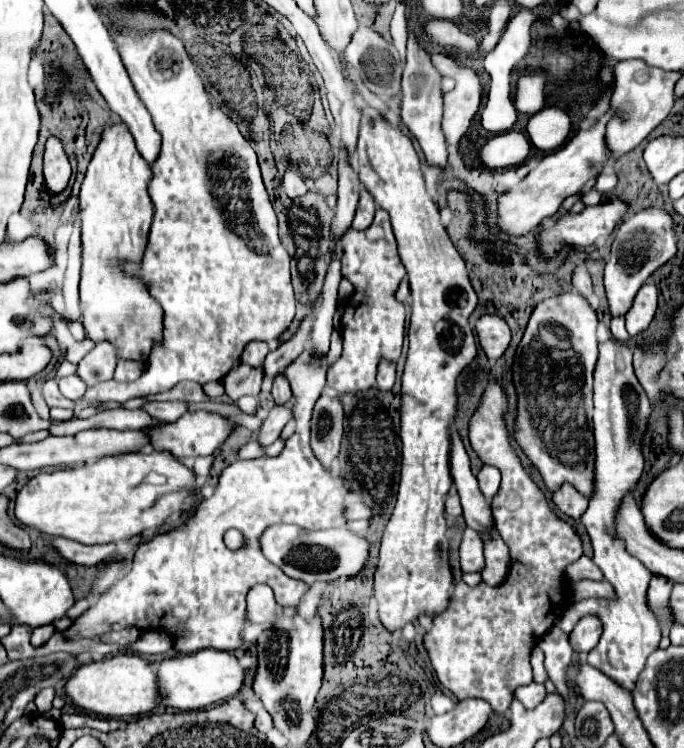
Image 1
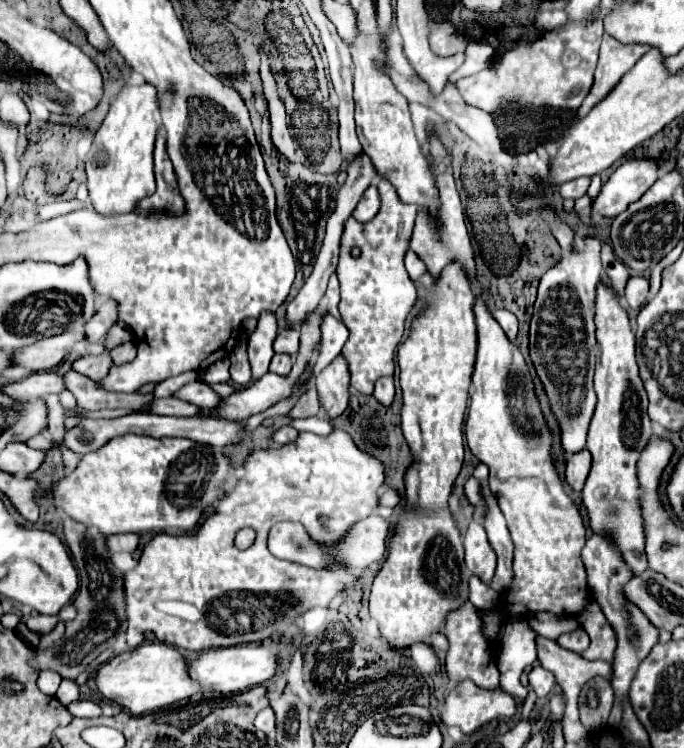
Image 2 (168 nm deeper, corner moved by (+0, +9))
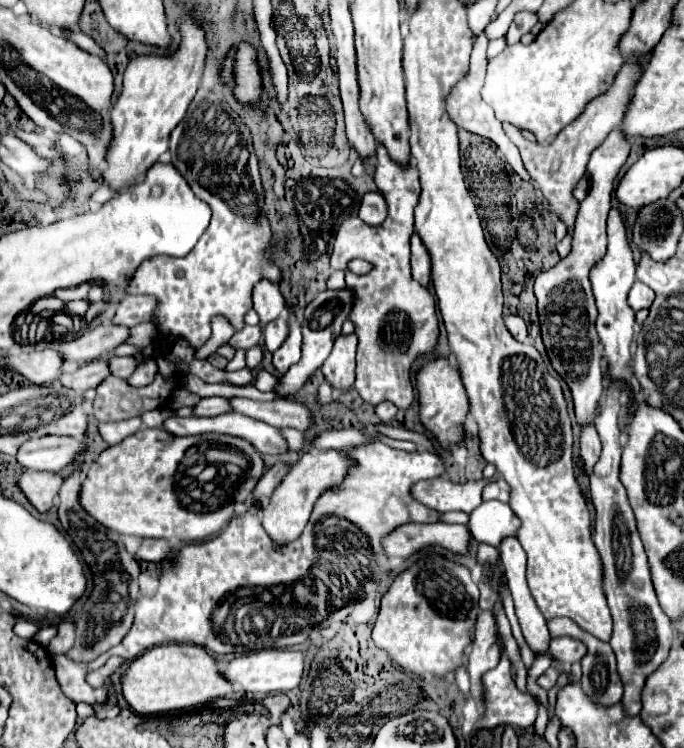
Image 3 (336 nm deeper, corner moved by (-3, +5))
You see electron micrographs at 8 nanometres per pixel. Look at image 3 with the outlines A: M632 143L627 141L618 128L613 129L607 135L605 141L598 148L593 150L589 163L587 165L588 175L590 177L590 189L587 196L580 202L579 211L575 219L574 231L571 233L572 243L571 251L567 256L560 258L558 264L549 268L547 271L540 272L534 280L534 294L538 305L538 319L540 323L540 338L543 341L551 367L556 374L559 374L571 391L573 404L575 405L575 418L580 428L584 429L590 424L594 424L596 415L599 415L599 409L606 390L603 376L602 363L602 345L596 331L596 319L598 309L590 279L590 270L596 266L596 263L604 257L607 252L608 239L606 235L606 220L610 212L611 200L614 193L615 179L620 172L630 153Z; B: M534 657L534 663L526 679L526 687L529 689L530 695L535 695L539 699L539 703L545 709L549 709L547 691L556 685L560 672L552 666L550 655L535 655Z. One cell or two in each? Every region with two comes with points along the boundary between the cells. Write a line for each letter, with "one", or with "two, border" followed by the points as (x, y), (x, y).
A: one
B: two, border (551, 666), (535, 680), (546, 691)

